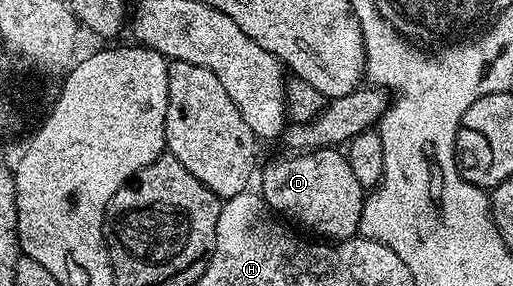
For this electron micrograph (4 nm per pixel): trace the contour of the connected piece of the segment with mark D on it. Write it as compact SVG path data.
M325 148L292 152L287 156L289 158L274 159L265 168L264 175L263 170L259 175L258 190L268 207L289 223L297 222L292 224L305 226L309 230L307 233L317 239L357 237L366 190L362 184L358 184L345 155L339 149Z

